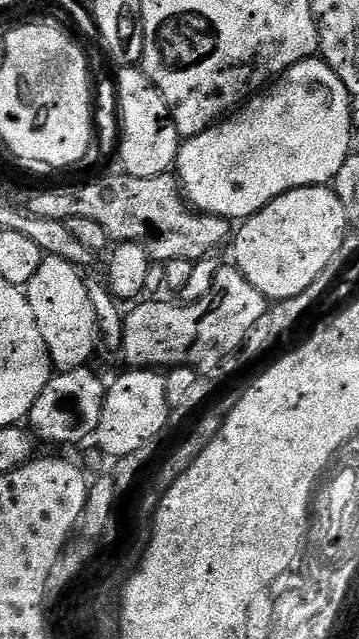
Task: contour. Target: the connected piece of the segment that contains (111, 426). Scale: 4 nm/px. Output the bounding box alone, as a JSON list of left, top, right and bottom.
[94,369,170,459]

